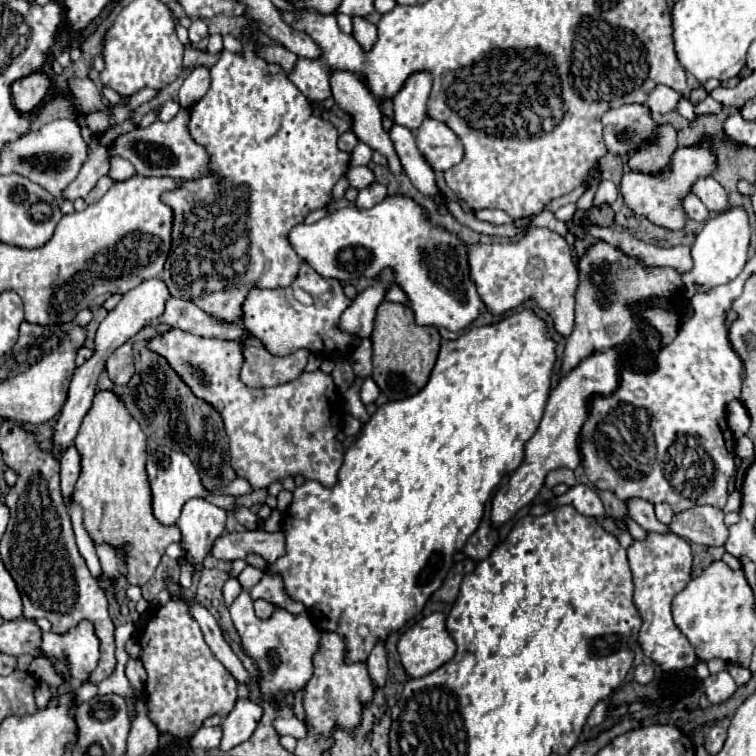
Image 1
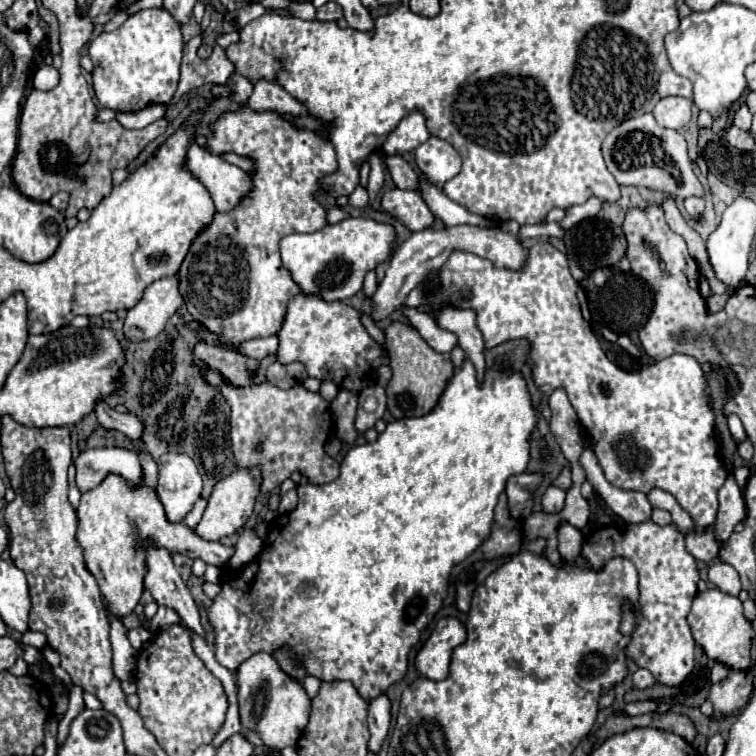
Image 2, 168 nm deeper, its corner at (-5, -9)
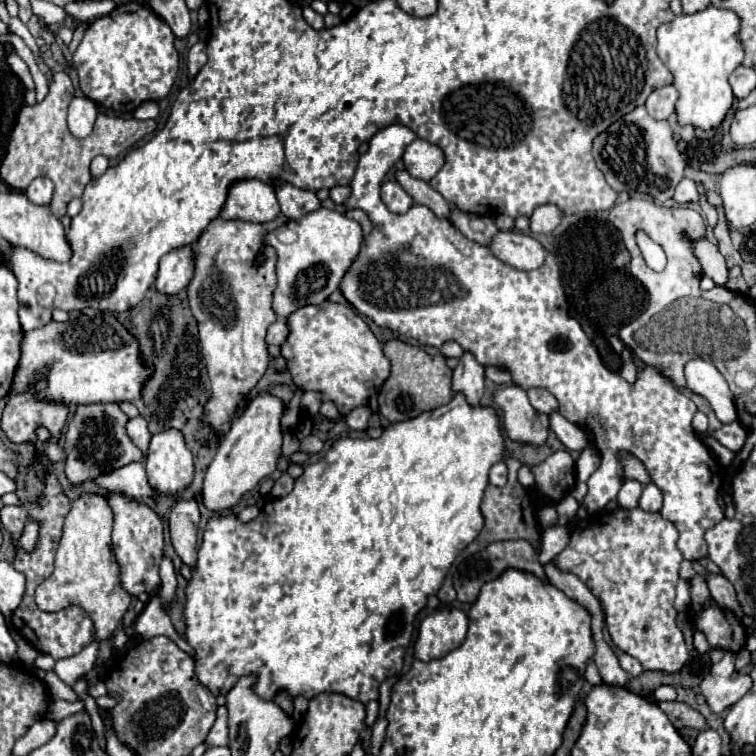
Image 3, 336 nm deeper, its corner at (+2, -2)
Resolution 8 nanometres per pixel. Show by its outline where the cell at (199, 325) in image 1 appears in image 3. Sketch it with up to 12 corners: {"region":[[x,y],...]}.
{"region":[[277,319],[267,331],[269,345],[283,345],[289,335],[287,319]]}

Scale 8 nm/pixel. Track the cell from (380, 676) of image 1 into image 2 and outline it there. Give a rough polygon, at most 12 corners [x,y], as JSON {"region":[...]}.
{"region":[[386,692],[370,700],[370,742],[378,752],[390,728],[390,698]]}

